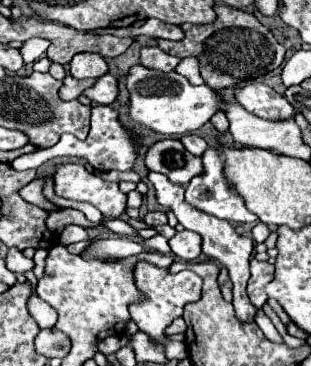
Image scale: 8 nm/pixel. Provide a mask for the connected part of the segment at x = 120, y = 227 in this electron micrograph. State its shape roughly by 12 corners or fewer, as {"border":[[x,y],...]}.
{"border":[[120,219],[102,223],[102,226],[114,233],[133,238],[136,231]]}

